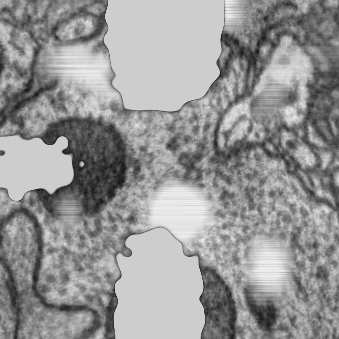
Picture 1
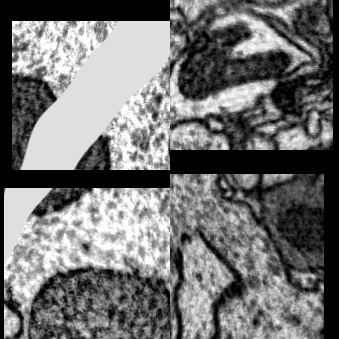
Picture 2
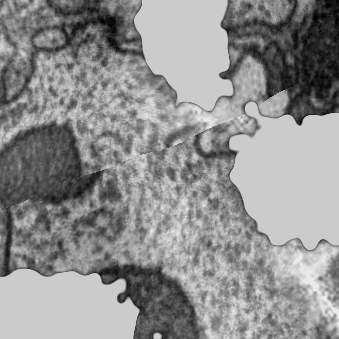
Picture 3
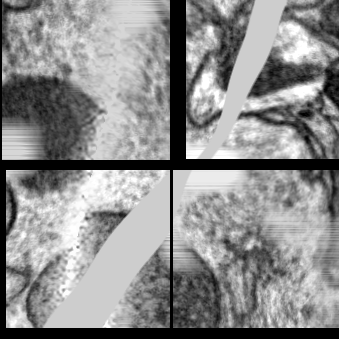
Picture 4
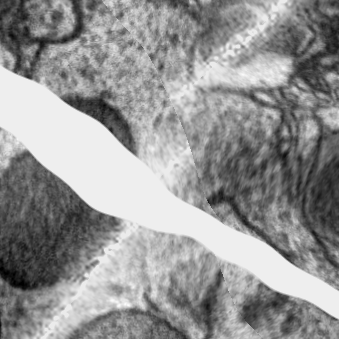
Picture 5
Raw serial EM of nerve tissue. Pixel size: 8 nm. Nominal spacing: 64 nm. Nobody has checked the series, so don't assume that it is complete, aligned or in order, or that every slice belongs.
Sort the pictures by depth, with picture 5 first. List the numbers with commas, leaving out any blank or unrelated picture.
5, 2, 4, 1, 3

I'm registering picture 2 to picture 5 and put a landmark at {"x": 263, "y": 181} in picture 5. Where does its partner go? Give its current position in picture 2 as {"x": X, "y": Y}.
{"x": 218, "y": 211}

